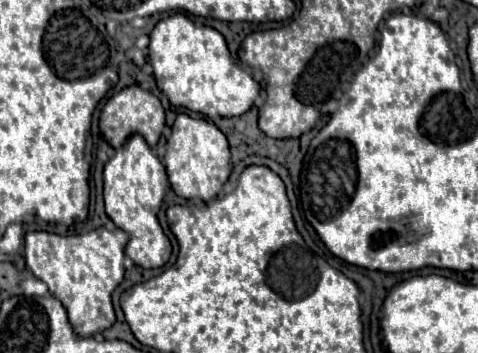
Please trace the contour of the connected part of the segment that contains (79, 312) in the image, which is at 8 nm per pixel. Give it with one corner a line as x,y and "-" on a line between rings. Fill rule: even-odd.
98,228
86,234
78,234
78,236
60,236
52,232
26,234
26,242
24,242
26,264
30,266
34,276
40,278
48,286
50,294
56,296
64,304
68,318
74,324
74,330
78,336
92,336
96,332
110,328
116,322
116,314
112,306
112,292
124,280
124,246
126,244
128,244
128,234
120,228
116,230

